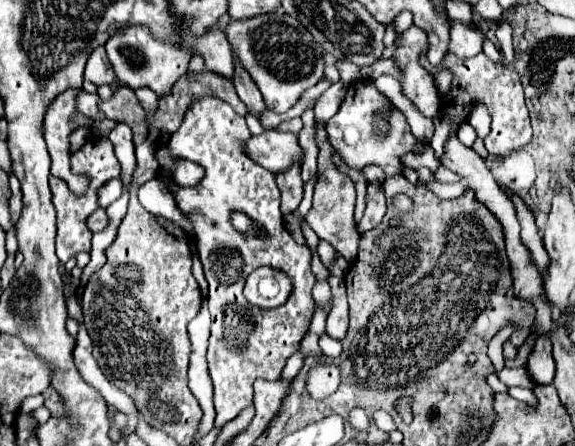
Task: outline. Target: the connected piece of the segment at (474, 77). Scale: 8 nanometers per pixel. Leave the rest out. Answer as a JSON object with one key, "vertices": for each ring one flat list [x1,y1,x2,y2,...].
{"vertices":[[449,52,441,60,439,66,431,66,429,60,427,60,427,54,421,54,419,62,431,74,431,78,435,78,435,74,441,72,443,68,453,74,449,92,445,96,439,96,441,108,451,120,449,136,457,134,457,130,469,118,469,114,475,108,475,104,485,104,489,114,491,114,491,118,493,118,491,131,484,139,485,147,490,153,504,155,509,150,517,150,517,148,529,144,533,132,531,132,531,124,529,124,529,112,527,112,527,106,525,106,525,100,523,100,521,80,519,80,519,74,515,70,509,70,503,64,491,62,483,52,473,56,473,58,459,58,453,52]]}

